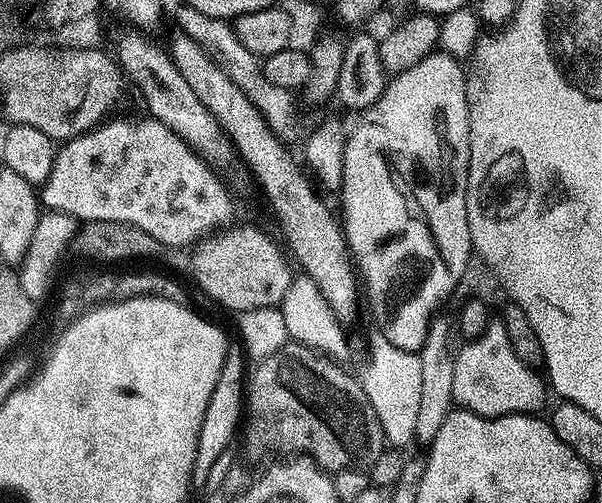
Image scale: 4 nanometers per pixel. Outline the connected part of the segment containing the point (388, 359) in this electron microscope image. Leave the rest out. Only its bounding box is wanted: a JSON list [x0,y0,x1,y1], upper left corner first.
[359,334,422,450]

